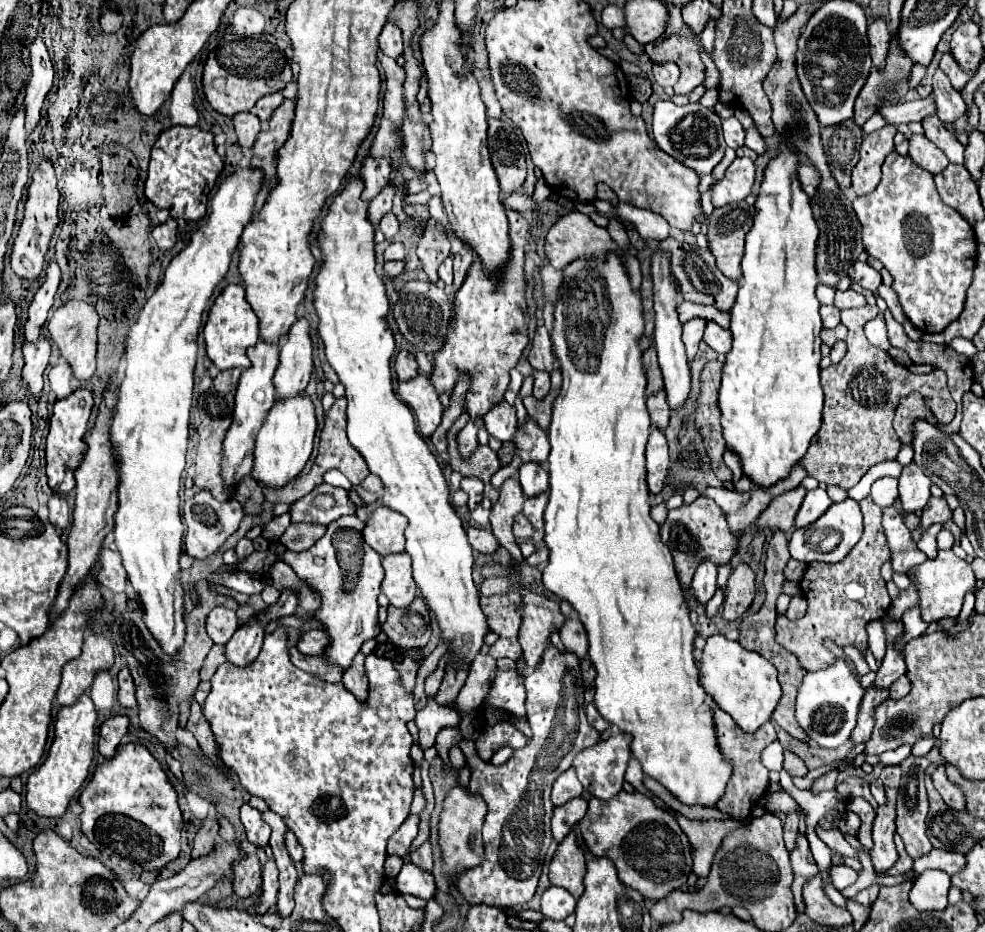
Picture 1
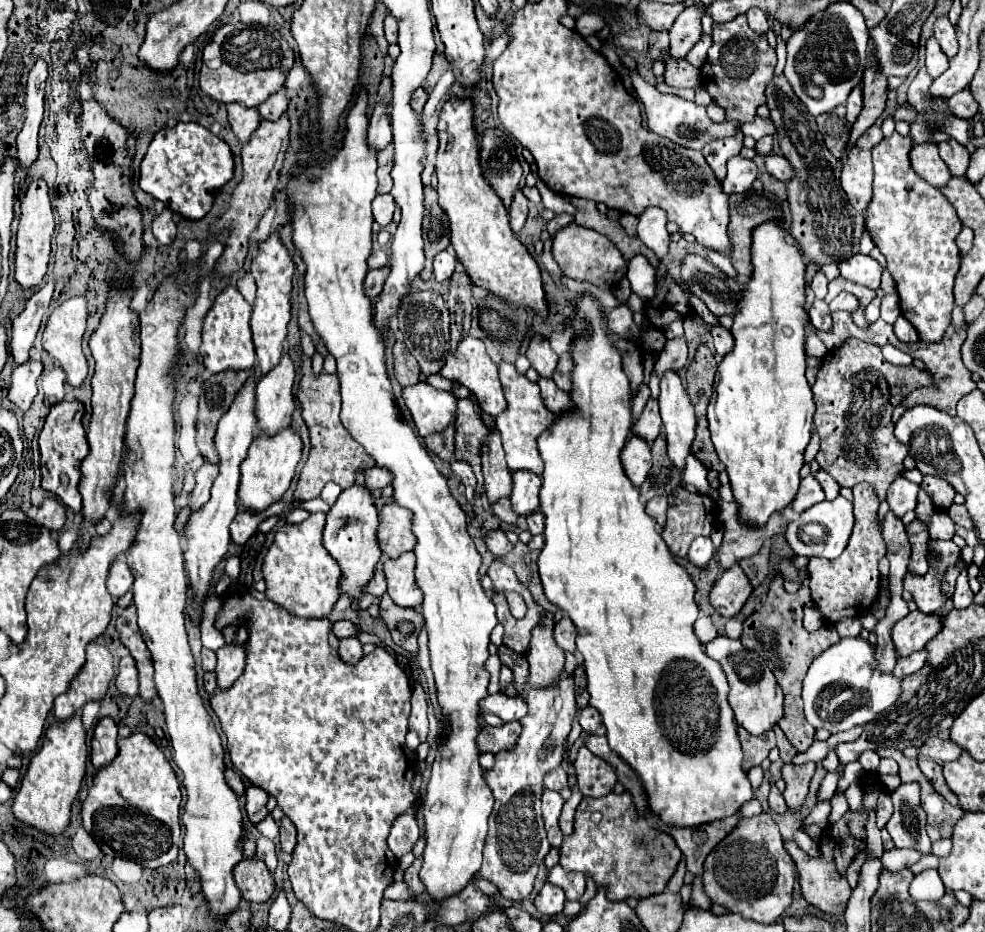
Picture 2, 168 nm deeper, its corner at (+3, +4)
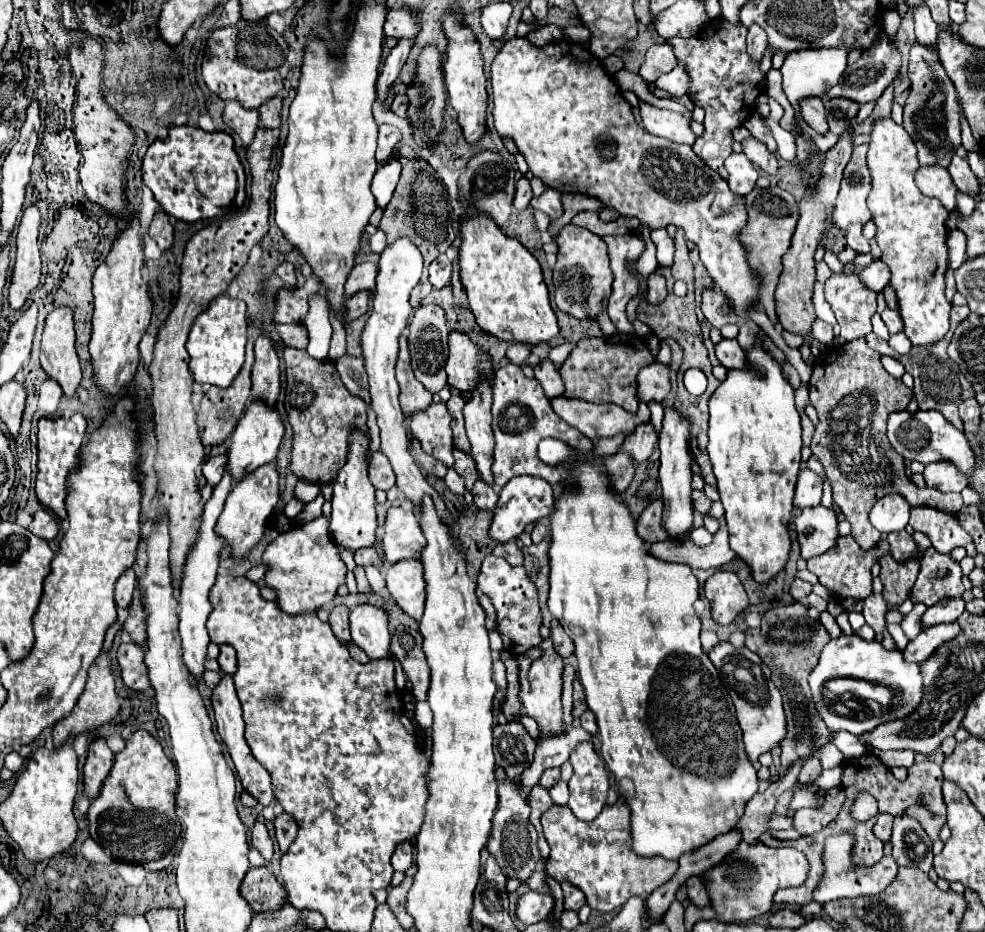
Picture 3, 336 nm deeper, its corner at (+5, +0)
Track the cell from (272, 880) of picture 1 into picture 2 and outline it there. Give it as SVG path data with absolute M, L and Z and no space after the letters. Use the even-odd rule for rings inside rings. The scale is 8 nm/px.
M261 836L261 838L257 840L257 858L263 860L271 872L275 872L275 868L277 868L275 842L269 840L269 838L263 838L263 836Z

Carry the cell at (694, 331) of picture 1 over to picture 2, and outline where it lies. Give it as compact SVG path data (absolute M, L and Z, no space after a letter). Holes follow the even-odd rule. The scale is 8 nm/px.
M673 338L665 344L663 352L657 356L655 360L655 366L653 366L653 372L661 378L667 370L679 370L683 368L687 360L687 344L685 344L685 338Z

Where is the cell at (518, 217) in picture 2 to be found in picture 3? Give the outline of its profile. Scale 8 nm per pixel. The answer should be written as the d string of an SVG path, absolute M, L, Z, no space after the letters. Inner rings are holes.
M521 178L521 180L517 182L517 192L515 192L515 200L513 200L515 210L517 210L517 212L523 212L523 210L529 206L531 198L533 198L533 194L531 194L531 184L529 184L527 178Z

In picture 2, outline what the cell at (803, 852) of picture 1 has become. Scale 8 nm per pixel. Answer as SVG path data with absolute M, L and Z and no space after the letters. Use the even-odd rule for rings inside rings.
M807 762L801 766L793 766L793 764L783 764L783 780L785 780L785 792L783 798L787 802L789 808L799 810L799 806L803 804L807 790L809 790L809 780L813 778L817 764L815 762Z

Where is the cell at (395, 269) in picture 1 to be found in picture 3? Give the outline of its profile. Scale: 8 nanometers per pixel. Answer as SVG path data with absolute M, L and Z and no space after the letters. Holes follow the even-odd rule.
M361 290L361 292L353 294L353 296L349 296L349 300L345 304L345 306L349 306L347 314L345 314L345 322L351 322L351 320L355 320L355 318L359 318L359 316L363 316L367 312L369 296L371 296L371 290Z

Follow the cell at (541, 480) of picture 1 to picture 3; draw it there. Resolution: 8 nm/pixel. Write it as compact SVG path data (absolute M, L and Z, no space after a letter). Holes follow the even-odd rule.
M517 476L513 480L507 482L507 486L501 490L499 494L499 504L497 510L493 514L493 522L491 522L491 538L495 538L497 542L507 542L517 538L527 524L537 522L539 518L545 518L551 514L553 510L553 488L543 480L543 478L533 478L533 476Z

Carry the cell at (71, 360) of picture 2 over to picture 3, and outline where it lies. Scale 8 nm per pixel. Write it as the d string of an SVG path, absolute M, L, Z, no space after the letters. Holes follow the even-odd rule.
M59 306L49 312L41 340L41 366L61 384L65 396L73 396L81 382L81 364L75 350L73 310Z

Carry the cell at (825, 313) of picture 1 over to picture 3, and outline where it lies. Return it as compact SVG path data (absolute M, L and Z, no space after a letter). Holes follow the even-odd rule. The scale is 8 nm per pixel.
M815 318L811 332L813 332L813 336L815 336L821 344L829 344L829 342L833 340L833 326L827 324L827 322L823 322L823 320L819 320L819 318Z

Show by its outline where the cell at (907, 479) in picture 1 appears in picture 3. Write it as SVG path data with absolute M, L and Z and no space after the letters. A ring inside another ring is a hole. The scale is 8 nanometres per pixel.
M889 494L873 506L869 520L881 534L889 534L907 526L909 510L911 506L901 494Z

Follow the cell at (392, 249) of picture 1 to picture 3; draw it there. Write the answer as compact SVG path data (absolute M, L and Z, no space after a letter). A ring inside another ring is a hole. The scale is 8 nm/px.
M361 262L361 264L357 264L351 270L349 278L347 278L347 286L345 286L347 296L351 296L351 294L355 294L359 290L367 290L367 288L373 290L375 276L377 276L377 264L373 264L373 262Z

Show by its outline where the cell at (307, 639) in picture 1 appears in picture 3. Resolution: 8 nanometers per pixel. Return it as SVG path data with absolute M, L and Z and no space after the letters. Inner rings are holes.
M371 604L357 606L351 616L351 638L353 642L367 652L369 658L387 658L389 652L389 630L387 630L387 614L381 608Z

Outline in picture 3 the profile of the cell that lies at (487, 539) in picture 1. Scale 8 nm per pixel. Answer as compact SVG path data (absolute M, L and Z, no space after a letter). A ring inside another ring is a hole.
M515 540L499 542L499 544L493 548L493 554L495 554L495 556L503 556L511 566L521 566L521 564L523 564L523 552L517 548Z

